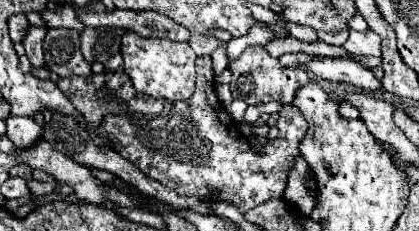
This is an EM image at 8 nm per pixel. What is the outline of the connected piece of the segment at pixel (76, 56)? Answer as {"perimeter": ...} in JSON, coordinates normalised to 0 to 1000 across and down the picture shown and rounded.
{"perimeter":[[[115,126],[105,169],[110,290],[138,333],[215,333],[215,281],[200,264],[181,126]]]}

